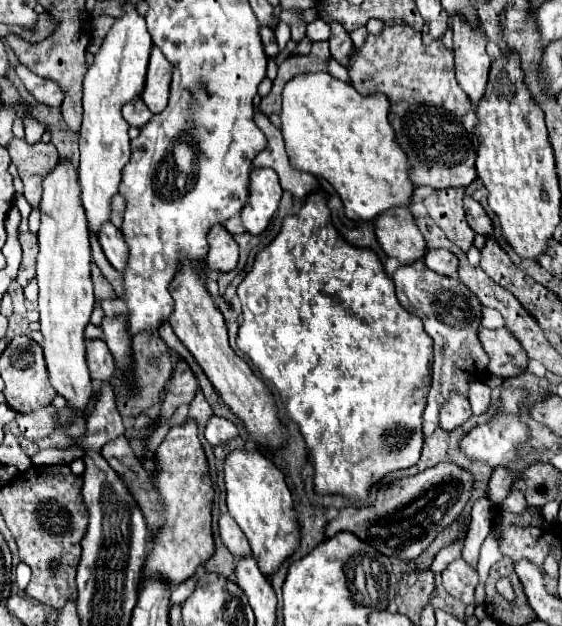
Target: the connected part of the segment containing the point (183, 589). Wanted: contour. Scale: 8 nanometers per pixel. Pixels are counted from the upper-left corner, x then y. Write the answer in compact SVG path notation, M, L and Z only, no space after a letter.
M196 575L190 577L186 583L178 585L178 587L174 589L172 597L170 597L170 605L180 605L180 603L184 603L184 601L190 597L190 593L194 591L194 585L196 585Z

